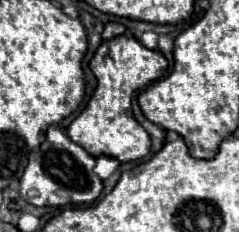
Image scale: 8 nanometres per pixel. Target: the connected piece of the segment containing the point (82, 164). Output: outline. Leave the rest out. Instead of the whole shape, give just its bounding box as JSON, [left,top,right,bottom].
[21,125,103,207]

